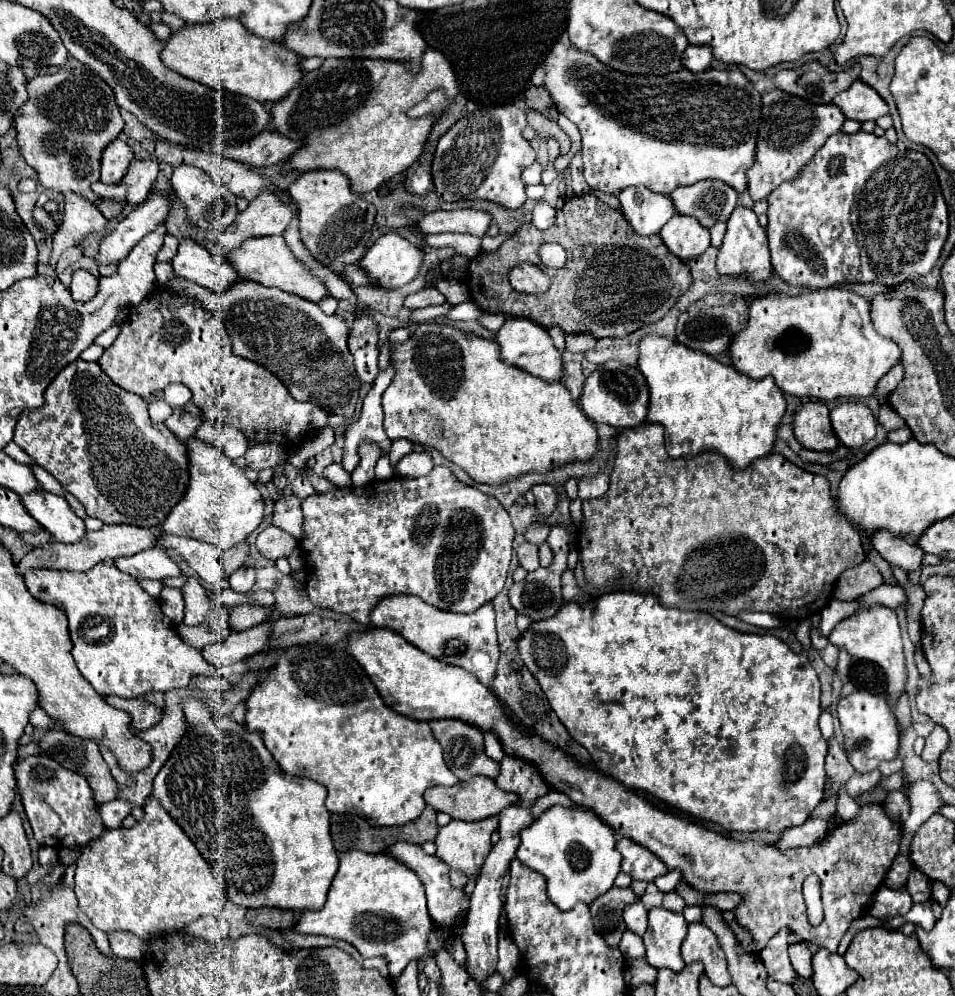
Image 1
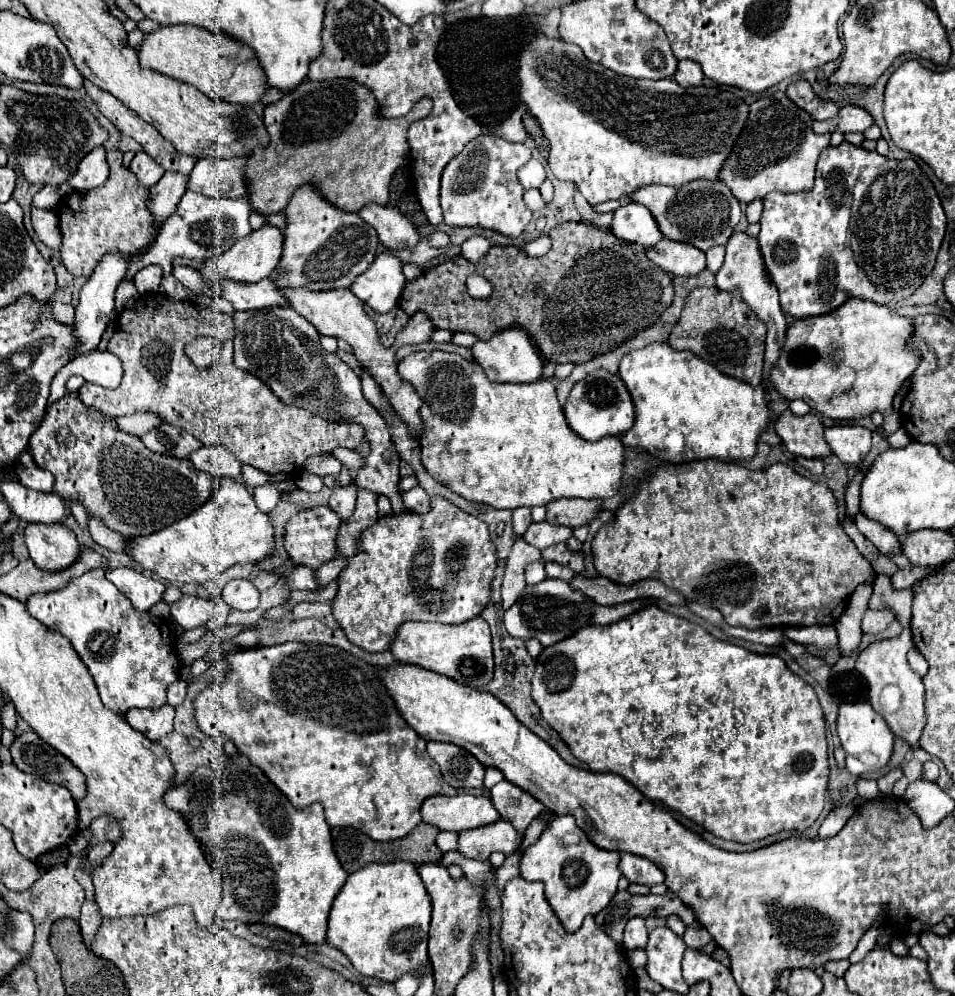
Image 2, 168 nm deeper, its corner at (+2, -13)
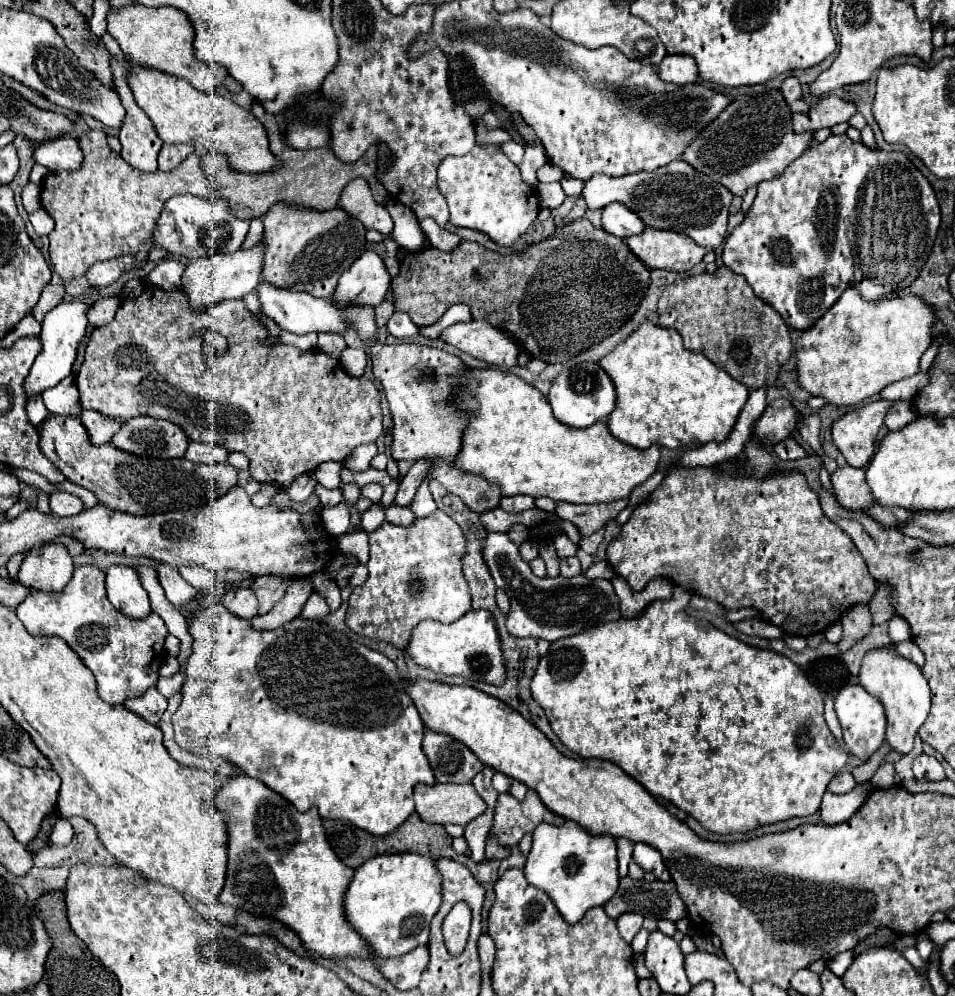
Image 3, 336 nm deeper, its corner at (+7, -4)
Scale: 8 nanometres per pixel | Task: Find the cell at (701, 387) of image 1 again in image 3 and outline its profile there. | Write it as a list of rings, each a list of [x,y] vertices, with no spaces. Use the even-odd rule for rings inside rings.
[[[650,322],[640,324],[638,330],[608,352],[600,366],[616,386],[616,408],[608,416],[608,428],[614,438],[638,450],[646,450],[652,444],[678,448],[724,442],[750,394],[746,386],[740,386],[704,354],[684,348],[676,330]]]

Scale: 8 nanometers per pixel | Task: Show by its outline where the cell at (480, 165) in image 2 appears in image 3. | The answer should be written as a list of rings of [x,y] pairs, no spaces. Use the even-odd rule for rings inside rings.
[[[476,144],[466,156],[448,156],[438,166],[438,190],[450,206],[454,226],[474,228],[488,234],[496,244],[510,246],[538,216],[538,196],[524,184],[518,166],[514,166],[498,144]],[[482,164],[488,180],[480,180]]]

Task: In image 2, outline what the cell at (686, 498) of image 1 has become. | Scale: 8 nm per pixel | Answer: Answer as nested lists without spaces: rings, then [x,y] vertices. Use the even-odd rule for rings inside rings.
[[[705,459],[705,461],[691,461],[682,464],[664,464],[655,469],[649,481],[641,483],[639,491],[633,499],[619,511],[619,515],[613,519],[613,523],[605,525],[593,539],[593,559],[595,569],[599,575],[619,583],[619,585],[633,585],[641,579],[659,579],[667,587],[677,589],[687,599],[693,599],[697,603],[713,605],[721,611],[725,621],[735,627],[747,627],[747,629],[759,629],[759,627],[811,627],[811,625],[835,625],[837,619],[843,615],[847,607],[847,599],[857,585],[873,583],[875,571],[871,563],[857,551],[855,543],[849,539],[849,535],[843,531],[839,519],[837,519],[837,505],[835,497],[829,491],[827,485],[811,481],[799,473],[795,473],[787,465],[771,465],[767,469],[751,471],[739,463],[723,463],[719,459]]]

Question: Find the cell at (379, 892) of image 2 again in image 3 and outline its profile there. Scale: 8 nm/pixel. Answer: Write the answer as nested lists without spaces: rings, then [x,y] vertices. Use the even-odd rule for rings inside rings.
[[[404,852],[380,854],[354,870],[354,876],[344,894],[344,914],[346,922],[362,936],[362,940],[366,940],[374,958],[396,958],[428,942],[430,920],[434,918],[440,906],[440,874],[434,864],[436,862],[432,858],[414,852]]]

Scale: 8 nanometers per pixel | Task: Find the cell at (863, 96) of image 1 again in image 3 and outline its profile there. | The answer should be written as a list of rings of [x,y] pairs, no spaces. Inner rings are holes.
[[[836,96],[822,98],[808,114],[794,114],[792,126],[796,132],[804,130],[820,130],[820,128],[832,128],[834,124],[848,122],[858,110],[852,106],[852,102],[844,102]]]

